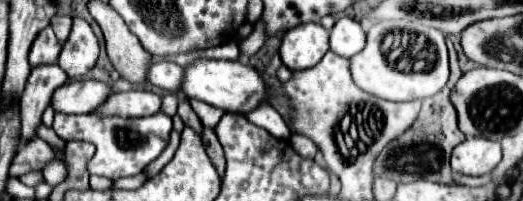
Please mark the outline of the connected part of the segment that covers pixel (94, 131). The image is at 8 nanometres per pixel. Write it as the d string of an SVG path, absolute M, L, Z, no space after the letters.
M156 112L154 116L144 118L98 118L96 114L84 116L70 116L70 114L56 114L54 126L56 134L62 140L84 140L96 146L96 154L88 164L90 174L106 176L110 180L118 180L122 176L140 174L158 154L168 146L170 132L172 132L172 118L164 112Z

